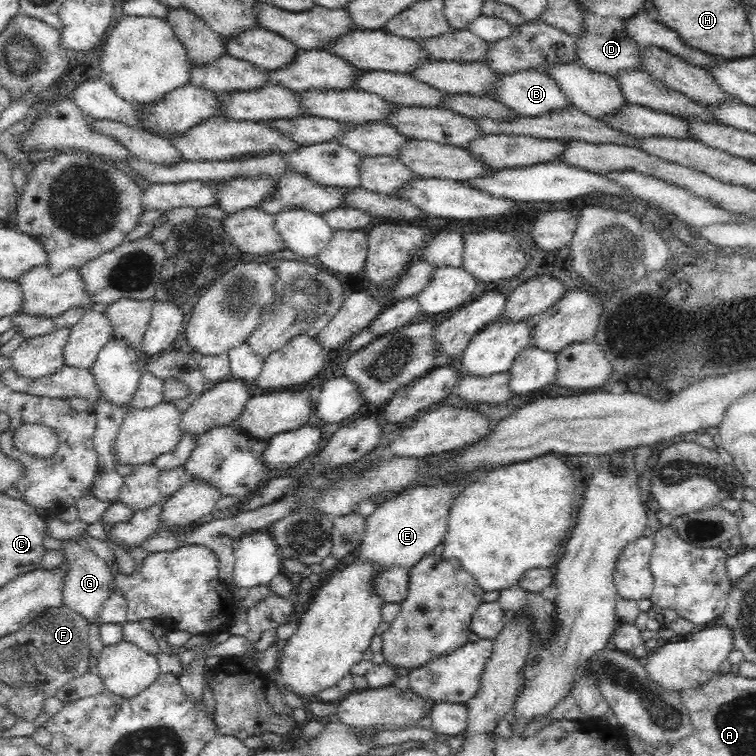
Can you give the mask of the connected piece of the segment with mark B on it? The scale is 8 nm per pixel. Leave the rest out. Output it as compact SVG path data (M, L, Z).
M528 69L501 75L494 98L512 107L521 116L536 117L562 112L572 104L557 81L541 69Z

